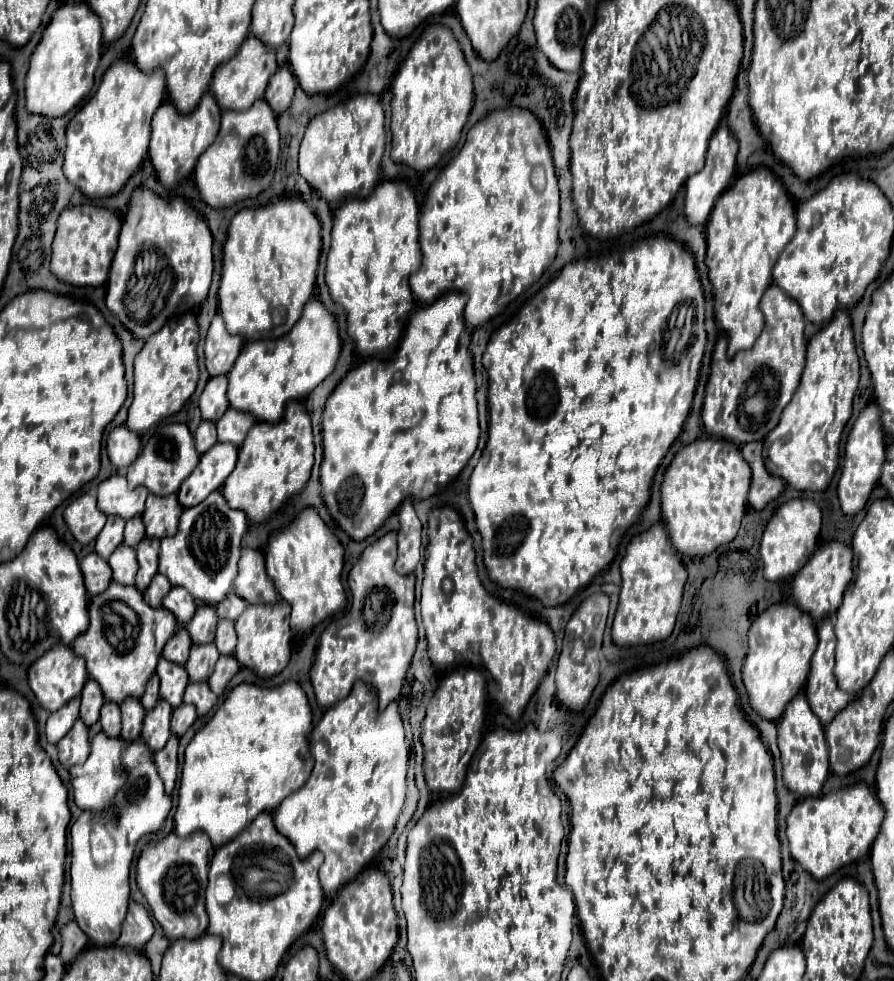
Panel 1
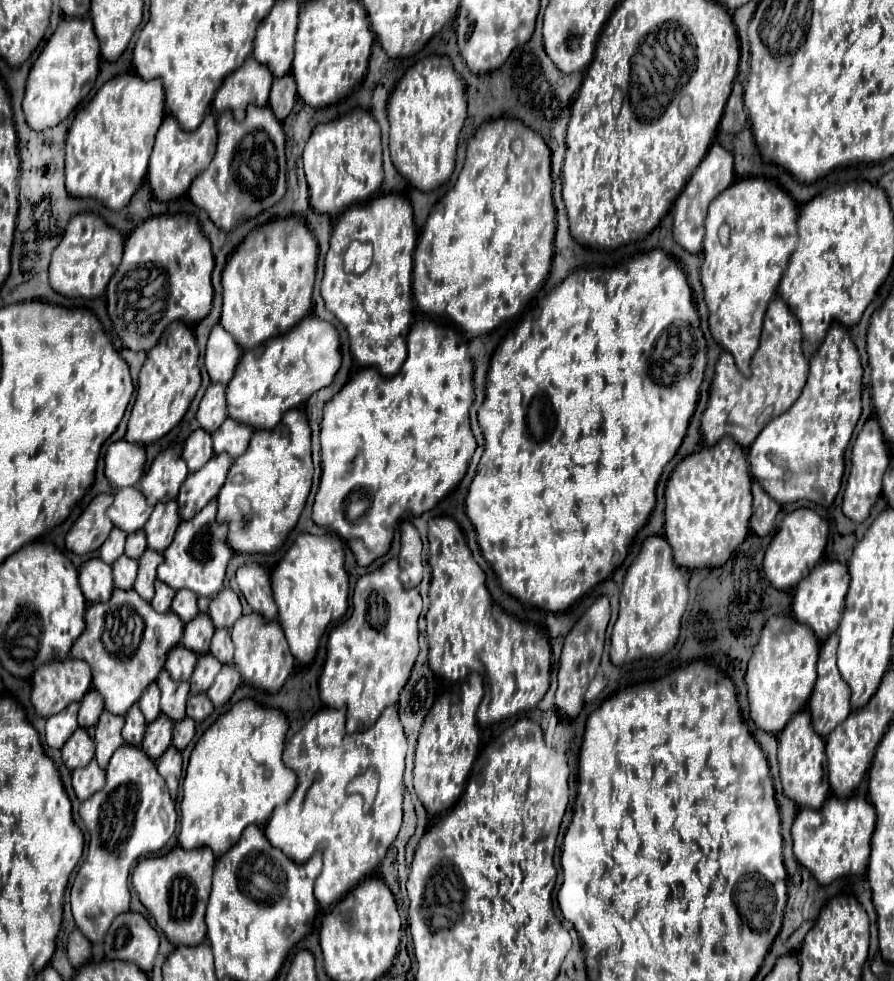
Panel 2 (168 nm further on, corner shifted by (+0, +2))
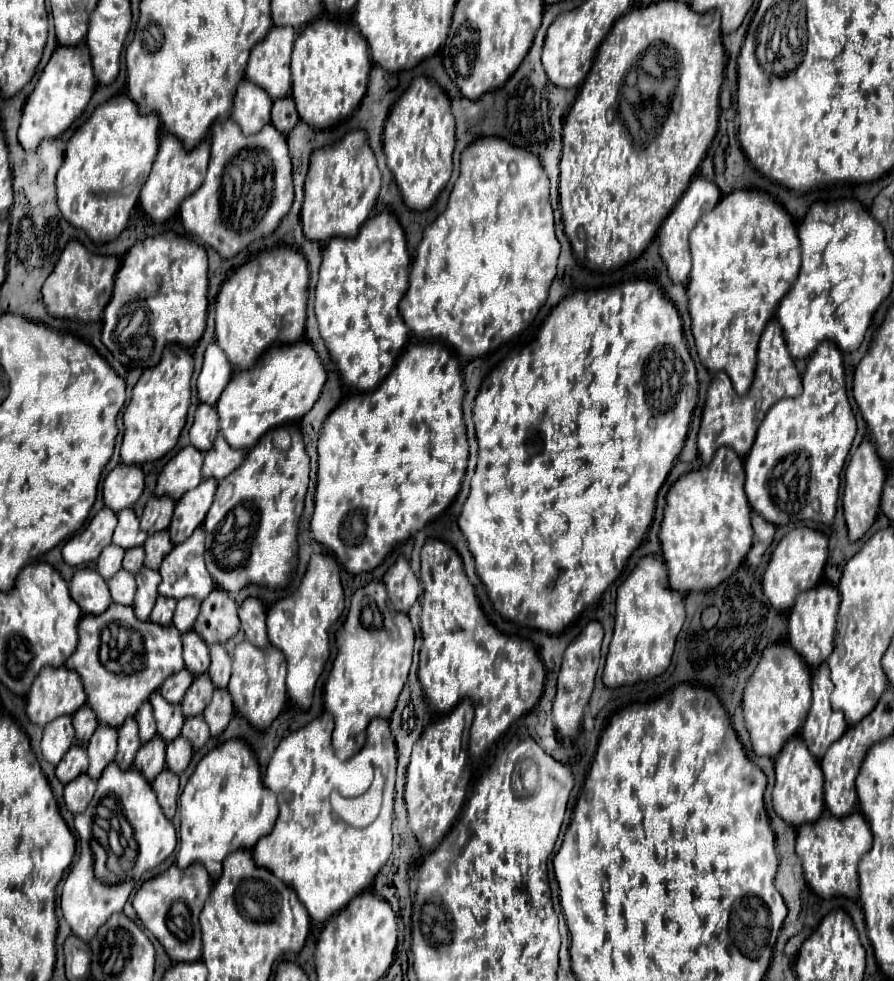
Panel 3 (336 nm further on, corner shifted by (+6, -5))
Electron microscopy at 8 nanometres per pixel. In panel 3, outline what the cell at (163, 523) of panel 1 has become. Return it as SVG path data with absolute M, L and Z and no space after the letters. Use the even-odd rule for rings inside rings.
M162 531L162 533L154 533L152 537L148 537L148 541L144 543L144 549L146 549L146 561L144 565L158 571L162 559L166 557L166 553L170 553L172 549L172 541L168 537L168 531Z

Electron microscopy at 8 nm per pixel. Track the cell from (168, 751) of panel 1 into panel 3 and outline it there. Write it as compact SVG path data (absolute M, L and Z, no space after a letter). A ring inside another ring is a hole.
M164 769L156 781L152 783L152 789L156 793L158 805L162 807L162 813L172 819L176 813L176 799L178 799L178 775L170 769Z

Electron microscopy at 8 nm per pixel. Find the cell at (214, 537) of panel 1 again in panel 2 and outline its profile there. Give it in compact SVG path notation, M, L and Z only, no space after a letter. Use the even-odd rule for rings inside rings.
M210 500L194 518L180 522L174 542L164 550L164 564L158 570L158 578L174 590L192 590L198 596L214 598L224 588L228 562L232 548L228 546L228 524L216 520L216 500Z

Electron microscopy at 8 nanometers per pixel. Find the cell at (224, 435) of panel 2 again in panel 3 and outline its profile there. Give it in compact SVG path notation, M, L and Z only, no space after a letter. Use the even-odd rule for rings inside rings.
M218 435L212 449L204 453L204 467L202 467L202 477L204 479L216 479L222 481L224 477L228 477L228 473L232 473L234 469L238 469L238 465L242 465L246 453L240 449L232 449L230 445L226 445L224 437Z

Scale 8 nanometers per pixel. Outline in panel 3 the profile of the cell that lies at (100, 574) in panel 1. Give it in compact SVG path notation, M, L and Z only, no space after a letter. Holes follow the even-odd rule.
M80 569L70 581L70 597L80 605L84 613L100 615L112 603L106 581L94 569Z

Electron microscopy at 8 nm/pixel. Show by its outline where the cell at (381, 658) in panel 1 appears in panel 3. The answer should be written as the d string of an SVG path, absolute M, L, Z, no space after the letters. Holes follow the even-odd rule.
M382 581L366 583L354 593L346 623L338 631L338 655L334 659L330 677L324 687L324 707L336 721L332 733L332 747L340 759L348 759L354 753L358 753L358 749L362 749L366 739L366 727L374 717L390 719L398 695L408 679L408 671L412 665L412 649L414 649L414 629L408 615L398 613L394 611L394 607L388 605L390 601L386 597L386 587L382 585Z

